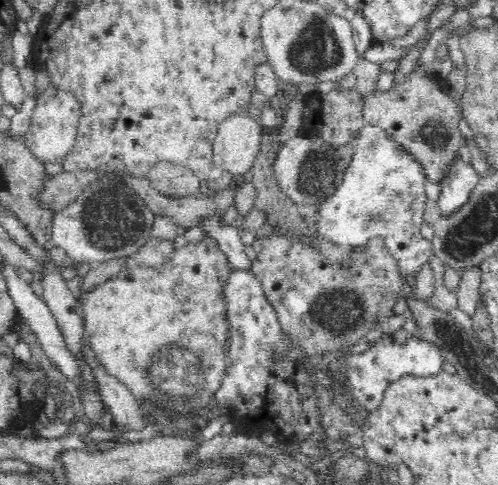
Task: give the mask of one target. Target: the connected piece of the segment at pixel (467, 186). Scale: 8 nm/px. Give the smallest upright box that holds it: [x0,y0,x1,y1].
[439,155,482,214]

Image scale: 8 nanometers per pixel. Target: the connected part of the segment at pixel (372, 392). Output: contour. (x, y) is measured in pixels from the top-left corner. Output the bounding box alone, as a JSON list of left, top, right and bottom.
[346,336,445,412]

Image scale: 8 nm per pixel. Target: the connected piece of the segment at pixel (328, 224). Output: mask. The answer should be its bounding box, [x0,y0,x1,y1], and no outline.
[311,124,433,284]

